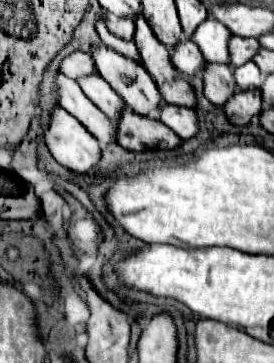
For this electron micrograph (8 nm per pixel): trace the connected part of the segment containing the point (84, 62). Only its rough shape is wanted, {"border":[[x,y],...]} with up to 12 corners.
{"border":[[73,51],[59,71],[71,79],[95,73],[89,53]]}

